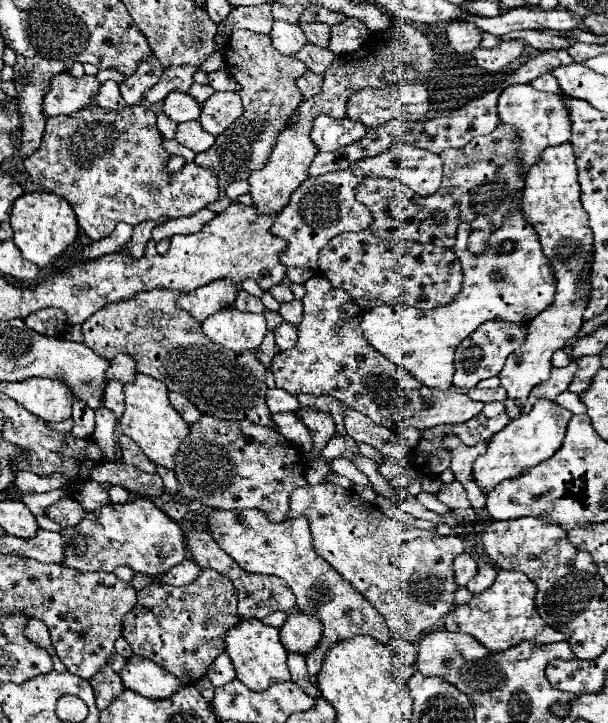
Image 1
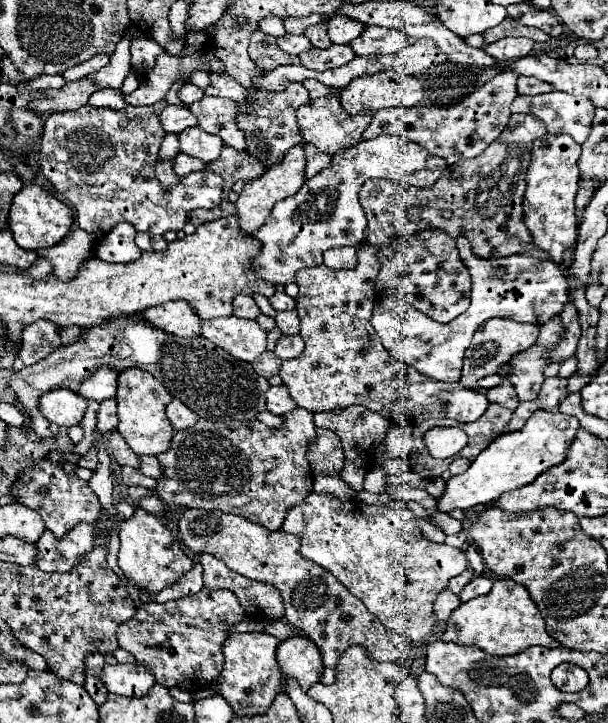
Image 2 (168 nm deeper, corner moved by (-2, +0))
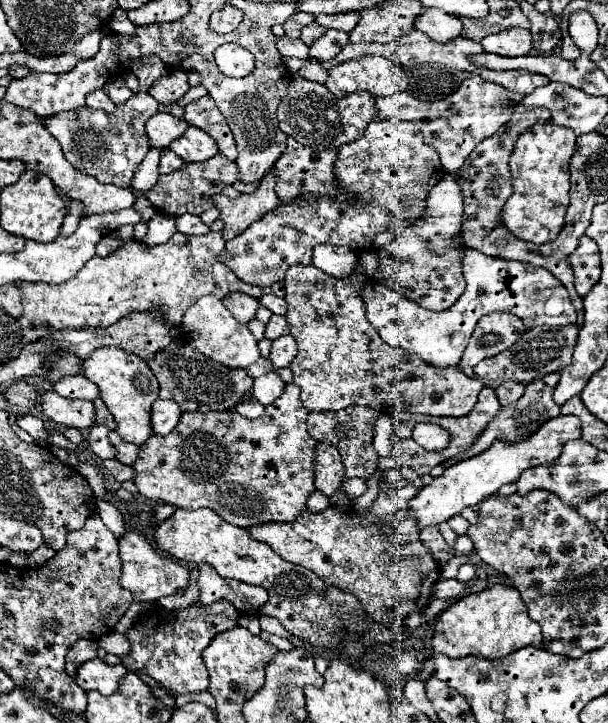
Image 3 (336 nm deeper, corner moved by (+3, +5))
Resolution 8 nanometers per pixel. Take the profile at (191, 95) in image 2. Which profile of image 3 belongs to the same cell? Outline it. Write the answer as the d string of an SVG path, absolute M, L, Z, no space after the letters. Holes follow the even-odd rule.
M173 70L169 74L165 74L163 78L159 78L149 94L159 102L159 104L169 104L173 100L181 100L189 90L189 82L187 82L187 72L183 70Z

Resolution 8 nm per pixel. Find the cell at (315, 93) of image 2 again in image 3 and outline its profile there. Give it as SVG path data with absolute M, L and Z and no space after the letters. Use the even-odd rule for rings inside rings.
M307 60L307 64L299 70L299 74L303 76L303 78L307 78L307 80L313 80L313 82L319 82L319 84L325 84L325 78L329 76L327 74L327 70L323 70L321 68L321 64L317 62L317 60Z

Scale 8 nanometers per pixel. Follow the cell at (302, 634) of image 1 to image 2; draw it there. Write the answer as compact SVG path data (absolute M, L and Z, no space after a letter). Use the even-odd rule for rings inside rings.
M294 635L286 639L286 643L280 643L276 649L276 663L282 671L280 685L286 687L288 679L296 679L302 691L308 691L314 683L322 677L322 659L318 647L310 643L304 635Z

